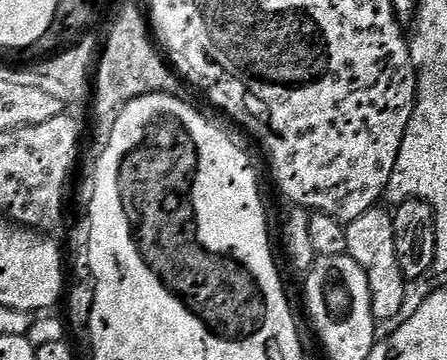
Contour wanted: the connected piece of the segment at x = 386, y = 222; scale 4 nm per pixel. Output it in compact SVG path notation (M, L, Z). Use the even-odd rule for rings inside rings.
M375 208L364 212L364 216L356 216L356 220L346 226L346 253L352 260L356 260L356 264L360 264L360 268L364 268L364 276L368 276L372 312L379 323L390 322L402 309L407 309L408 286L408 280L400 272L398 263L394 219L389 209L382 209Z

